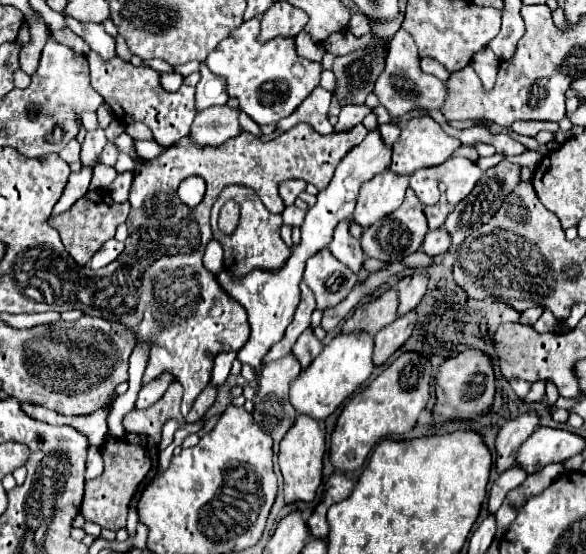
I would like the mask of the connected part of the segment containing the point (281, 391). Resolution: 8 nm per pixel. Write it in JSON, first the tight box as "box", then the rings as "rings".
{"box":[252,354,302,454],"rings":[[[288,354],[282,360],[264,364],[260,378],[258,378],[258,392],[254,396],[252,416],[254,416],[256,424],[274,438],[274,454],[278,454],[278,444],[282,442],[282,438],[286,436],[286,432],[292,428],[292,424],[296,420],[296,410],[294,410],[294,406],[290,406],[290,398],[288,398],[288,388],[290,388],[290,382],[294,382],[294,378],[298,378],[300,372],[302,372],[302,368],[300,368],[298,360],[292,354]]]}

